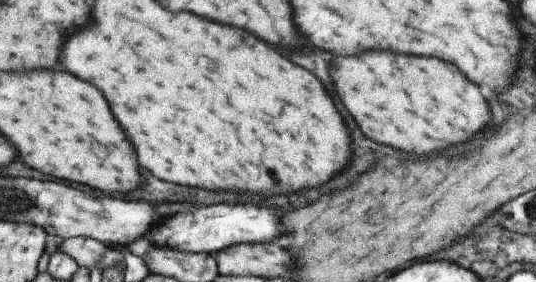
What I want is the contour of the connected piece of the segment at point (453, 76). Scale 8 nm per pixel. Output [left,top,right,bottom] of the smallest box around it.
[331,52,491,156]

